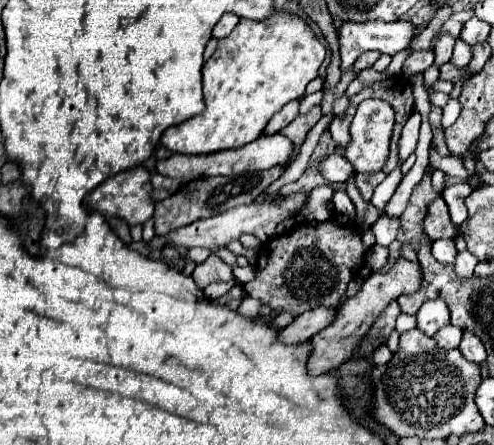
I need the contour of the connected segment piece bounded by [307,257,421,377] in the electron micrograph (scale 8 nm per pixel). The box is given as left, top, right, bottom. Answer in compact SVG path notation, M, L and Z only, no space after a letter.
M399 257L393 267L385 273L371 273L363 287L359 289L359 293L351 299L347 299L345 303L339 305L337 309L337 317L333 319L333 325L325 327L321 333L313 335L309 339L311 345L311 353L307 359L307 373L309 375L323 375L335 367L339 367L341 363L345 363L359 347L361 339L367 335L367 331L373 327L373 323L377 321L377 317L385 311L385 307L397 299L403 293L413 293L421 287L421 267L417 261L409 261L405 257Z

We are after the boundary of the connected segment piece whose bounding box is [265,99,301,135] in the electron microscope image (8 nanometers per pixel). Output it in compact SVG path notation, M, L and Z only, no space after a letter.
M297 99L297 101L291 101L289 105L285 105L285 109L281 109L277 115L273 115L273 119L269 121L269 125L265 127L265 133L267 133L267 135L273 135L273 133L277 133L279 129L283 129L285 125L289 125L289 121L293 121L293 119L297 117L299 105L301 105L299 99Z

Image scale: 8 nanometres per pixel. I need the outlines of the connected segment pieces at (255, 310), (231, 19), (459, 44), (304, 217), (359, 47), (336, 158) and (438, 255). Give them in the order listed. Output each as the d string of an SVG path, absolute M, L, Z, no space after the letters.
M245 297L237 309L239 315L243 317L249 317L249 319L255 319L259 317L259 309L261 309L261 303L257 299L251 299L251 297Z
M225 13L225 15L219 19L219 23L215 25L215 29L213 29L213 37L223 39L225 35L229 35L229 33L235 29L237 23L239 23L239 17L237 17L235 13Z
M460 38L456 39L450 62L457 67L465 67L472 59L472 47Z
M327 185L317 186L308 193L307 200L299 213L297 221L326 221L331 218L333 211L328 208L329 201L332 200L333 190Z
M405 19L391 21L391 23L385 21L343 23L339 31L341 71L347 71L355 63L355 59L369 49L377 49L387 55L405 51L415 39L415 35L417 35L417 25Z
M333 153L321 161L321 173L331 183L345 183L347 177L353 173L353 167L349 165L349 161L343 155Z
M451 239L435 241L435 243L433 243L433 247L431 247L431 251L433 251L433 257L435 257L435 259L439 259L441 263L449 263L449 265L453 265L455 255L457 255L455 243L453 243Z

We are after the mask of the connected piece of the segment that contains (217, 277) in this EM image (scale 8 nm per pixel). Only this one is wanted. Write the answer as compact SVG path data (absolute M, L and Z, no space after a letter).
M211 255L207 261L199 263L193 271L193 281L197 283L199 289L205 289L211 283L219 283L219 281L233 281L235 275L231 271L231 267L227 263L223 263L217 255Z

